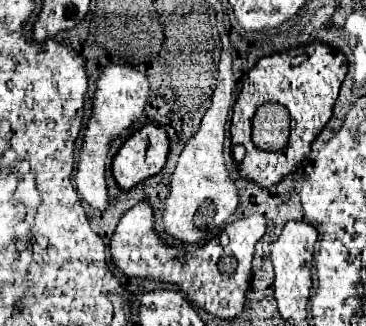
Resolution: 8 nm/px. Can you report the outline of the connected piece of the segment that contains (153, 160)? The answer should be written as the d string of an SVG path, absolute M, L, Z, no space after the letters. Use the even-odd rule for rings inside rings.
M147 122L135 130L113 158L113 176L121 190L131 190L139 182L155 176L167 160L169 138L163 126Z

